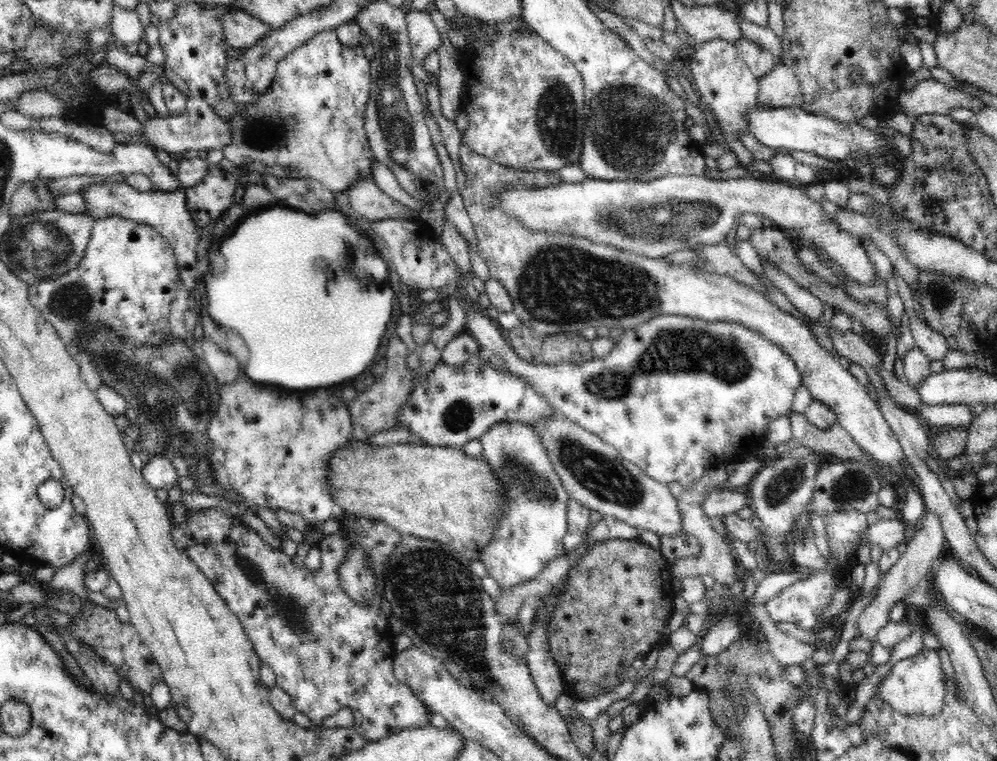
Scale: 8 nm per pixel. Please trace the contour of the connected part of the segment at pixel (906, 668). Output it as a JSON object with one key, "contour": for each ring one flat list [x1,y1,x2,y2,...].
{"contour":[[924,647,916,656,894,663,888,676,884,677,877,686,877,698,886,702,893,711,900,714,933,715,941,709,944,703,945,686,941,682,944,676,942,671,938,651]]}

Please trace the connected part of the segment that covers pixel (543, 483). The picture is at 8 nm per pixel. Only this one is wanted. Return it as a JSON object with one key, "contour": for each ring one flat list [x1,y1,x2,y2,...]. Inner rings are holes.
{"contour":[[506,421,502,424,492,425,487,433,480,438,482,458,498,482,504,482,502,488,501,504,502,512,492,514,492,534,489,542,480,550,480,560,485,565,489,576,494,578,501,590,514,591,519,587,524,587,542,572,542,569,557,556,562,556,565,552,563,545,564,535,568,532,568,502,571,496,568,495,563,478,556,471,555,464,552,464,551,456,548,455,545,446,539,435,535,433,532,426,521,424,516,421]]}

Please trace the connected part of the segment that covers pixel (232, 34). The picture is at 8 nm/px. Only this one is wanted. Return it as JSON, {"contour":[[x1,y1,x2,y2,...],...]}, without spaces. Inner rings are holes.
{"contour":[[228,10,222,27,227,44,232,49,242,50,259,44,265,37,268,37,270,32,273,32,265,24,249,17,249,14,234,10]]}

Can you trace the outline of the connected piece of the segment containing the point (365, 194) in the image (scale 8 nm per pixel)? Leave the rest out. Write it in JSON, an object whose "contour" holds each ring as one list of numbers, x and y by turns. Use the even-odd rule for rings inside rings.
{"contour":[[360,180,346,194,351,207,372,222,385,218,413,219,414,215,418,216,419,214,418,211,411,210,399,201,394,201,370,180]]}

